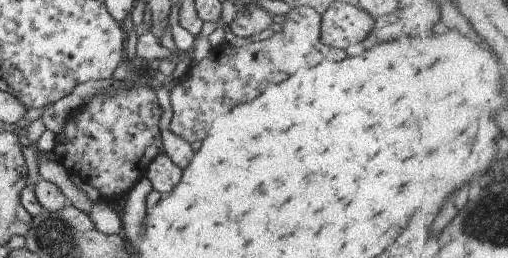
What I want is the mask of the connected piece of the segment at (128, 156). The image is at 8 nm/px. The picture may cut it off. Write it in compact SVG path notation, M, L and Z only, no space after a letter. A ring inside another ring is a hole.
M140 75L132 81L130 88L120 90L114 96L94 94L87 103L68 115L55 133L56 142L51 150L56 164L96 188L99 196L104 196L108 201L115 201L124 192L127 193L144 176L150 161L163 152L159 126L166 121L166 117L157 103L155 93L144 79L145 75Z

